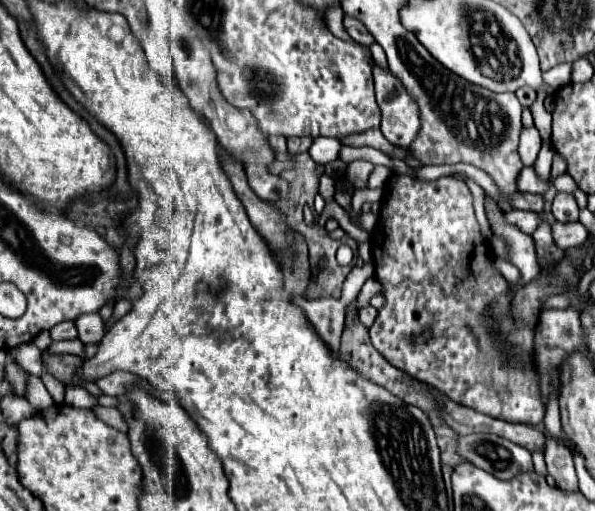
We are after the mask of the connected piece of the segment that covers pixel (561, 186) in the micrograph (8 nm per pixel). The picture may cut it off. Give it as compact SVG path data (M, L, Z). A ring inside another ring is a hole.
M569 174L559 176L555 180L555 186L557 186L557 192L575 192L577 190L577 184L575 184L575 180Z

